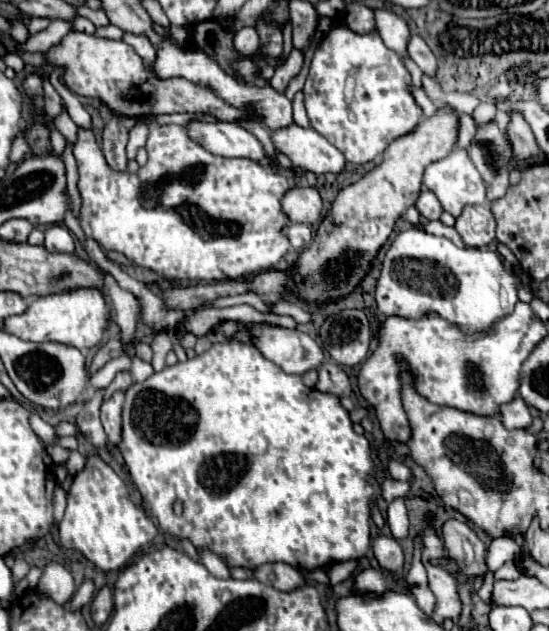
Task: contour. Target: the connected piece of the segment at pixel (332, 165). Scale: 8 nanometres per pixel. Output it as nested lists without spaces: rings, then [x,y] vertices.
[[[292,124],[272,132],[272,140],[294,166],[314,174],[338,174],[348,164],[346,156],[312,128]]]

